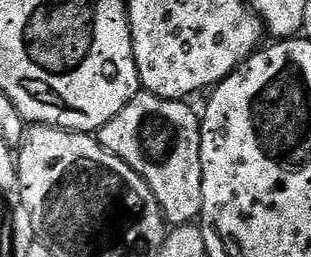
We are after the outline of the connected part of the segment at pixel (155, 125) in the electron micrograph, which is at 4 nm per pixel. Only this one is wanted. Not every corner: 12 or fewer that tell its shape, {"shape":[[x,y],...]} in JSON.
{"shape":[[137,93],[98,132],[165,223],[202,208],[200,118]]}

